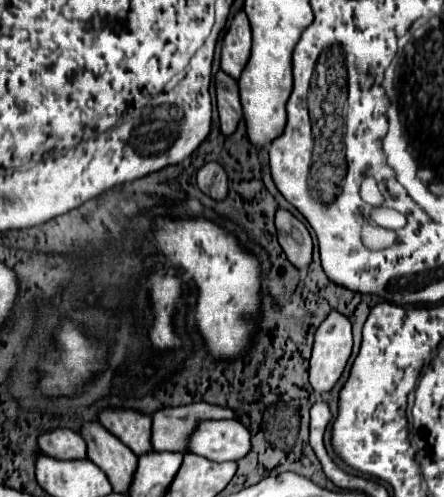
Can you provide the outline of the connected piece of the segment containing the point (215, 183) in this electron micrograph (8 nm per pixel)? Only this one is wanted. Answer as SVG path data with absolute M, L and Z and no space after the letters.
M210 161L198 169L196 184L210 197L226 197L228 193L228 177L218 161Z

